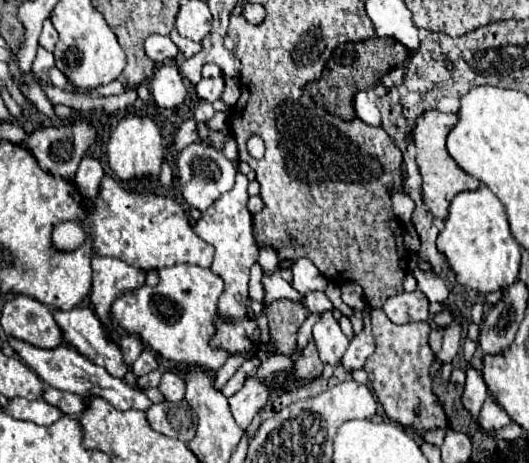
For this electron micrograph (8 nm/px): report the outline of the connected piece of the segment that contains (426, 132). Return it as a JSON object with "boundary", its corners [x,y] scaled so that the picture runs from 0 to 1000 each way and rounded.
{"boundary":[[[811,238],[788,259],[788,268],[781,276],[781,311],[788,320],[788,359],[792,359],[792,371],[800,380],[800,436],[807,441],[811,458],[830,475],[845,471],[849,436],[860,419],[868,419],[875,410],[898,410],[905,402],[905,389],[887,380],[883,371],[875,371],[856,350],[856,341],[849,337],[849,328],[841,320],[845,285],[860,272],[860,259],[864,259],[864,246]]]}

